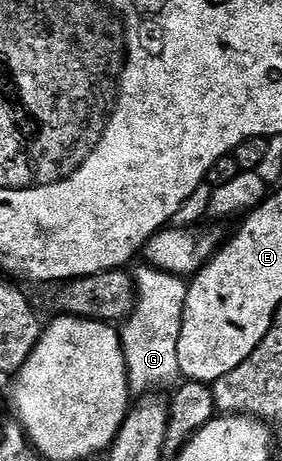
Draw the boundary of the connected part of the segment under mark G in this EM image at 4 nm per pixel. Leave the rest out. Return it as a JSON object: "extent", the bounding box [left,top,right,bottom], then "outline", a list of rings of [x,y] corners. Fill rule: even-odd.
{"extent":[120,264,189,392],"outline":[[[148,264],[142,265],[141,271],[136,271],[135,285],[137,288],[137,303],[133,311],[120,327],[121,347],[125,353],[125,363],[129,369],[129,388],[133,392],[157,392],[160,386],[169,386],[181,378],[179,368],[179,340],[183,328],[183,308],[187,300],[189,282],[180,274],[172,274],[166,270],[156,270]]]}

